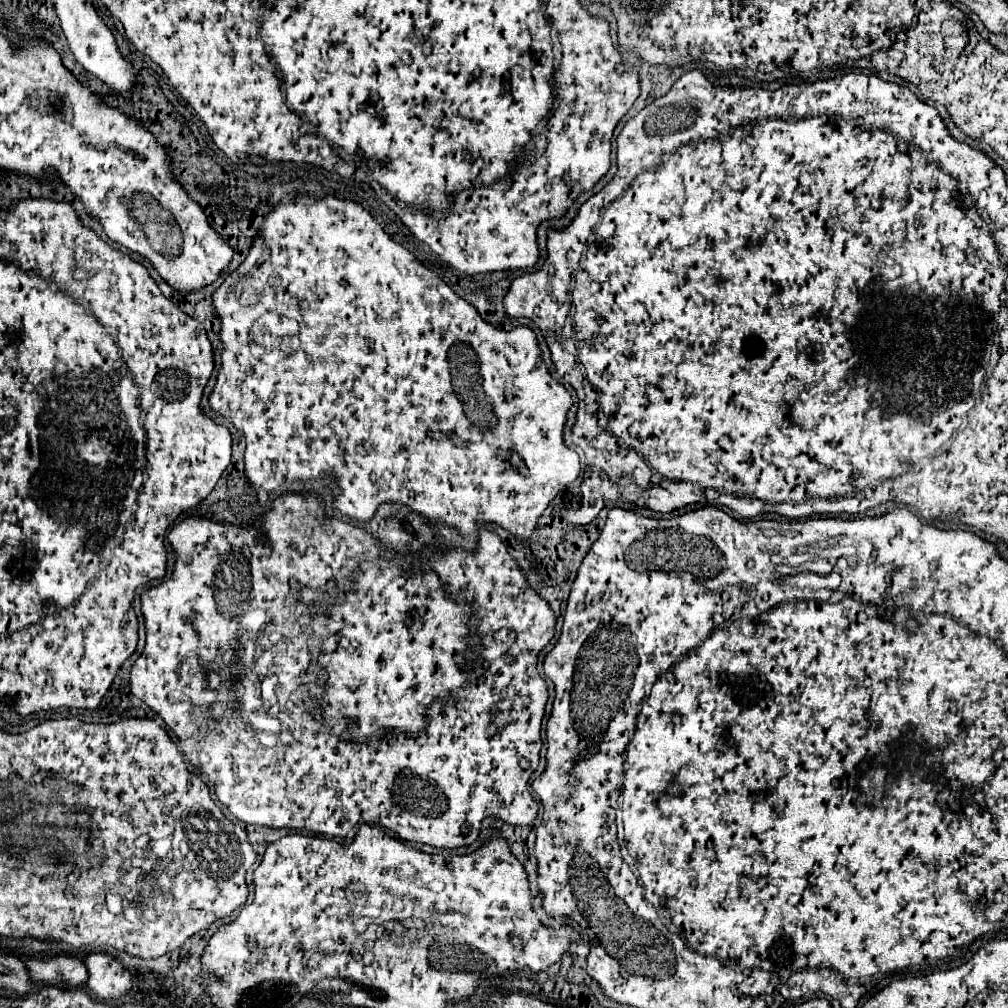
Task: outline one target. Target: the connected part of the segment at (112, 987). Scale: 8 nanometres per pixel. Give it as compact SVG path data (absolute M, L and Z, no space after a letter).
M88 954L84 958L88 970L86 988L92 990L100 1000L114 1000L124 996L132 988L130 972L108 954Z

